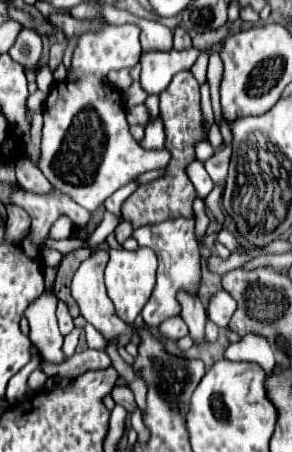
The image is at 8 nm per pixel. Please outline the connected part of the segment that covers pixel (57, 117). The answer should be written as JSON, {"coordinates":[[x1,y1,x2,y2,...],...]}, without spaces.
{"coordinates":[[136,24,108,26,96,34,84,34,80,44,72,56,72,72,64,82,56,82,44,104,44,128,42,128,42,144,40,144,40,160,38,168,44,172,48,182,54,188,60,188,62,194,70,196,82,208,94,212,108,196,112,196,120,186,132,182,138,174,148,170,164,168,170,160,168,150,144,150,130,134,126,122,126,110,120,100,120,92,108,86,106,74,110,70,132,68,140,60,140,28]]}

